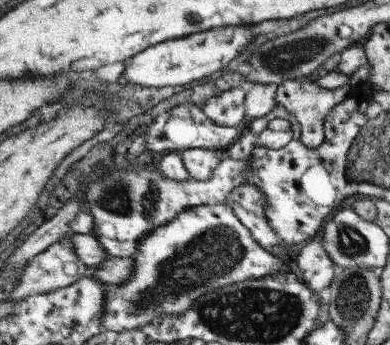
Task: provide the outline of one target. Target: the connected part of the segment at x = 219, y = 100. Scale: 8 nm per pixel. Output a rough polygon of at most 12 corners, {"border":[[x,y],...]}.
{"border":[[225,90],[205,103],[219,125],[237,127],[246,113],[246,91]]}

